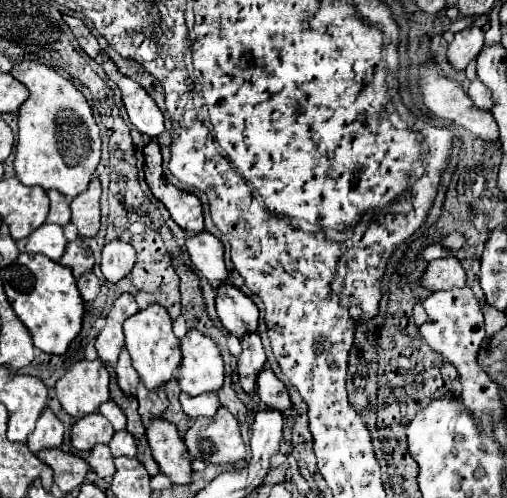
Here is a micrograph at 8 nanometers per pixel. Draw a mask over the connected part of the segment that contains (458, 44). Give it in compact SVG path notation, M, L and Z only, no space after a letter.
M468 27L456 33L454 41L448 45L448 63L456 71L464 71L470 61L476 59L484 45L484 31L480 27Z

